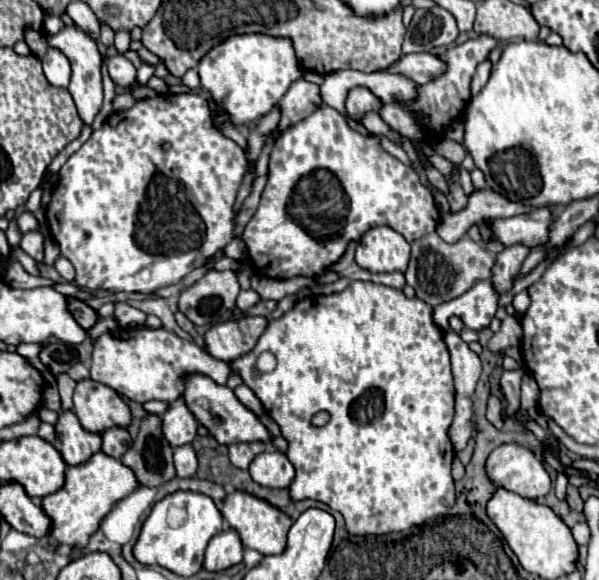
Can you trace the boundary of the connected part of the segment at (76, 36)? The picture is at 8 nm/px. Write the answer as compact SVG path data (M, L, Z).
M64 28L54 36L48 36L48 46L60 50L72 68L72 80L70 80L70 94L74 98L74 104L78 108L80 118L94 118L98 110L102 108L102 56L98 52L96 42L80 28Z

